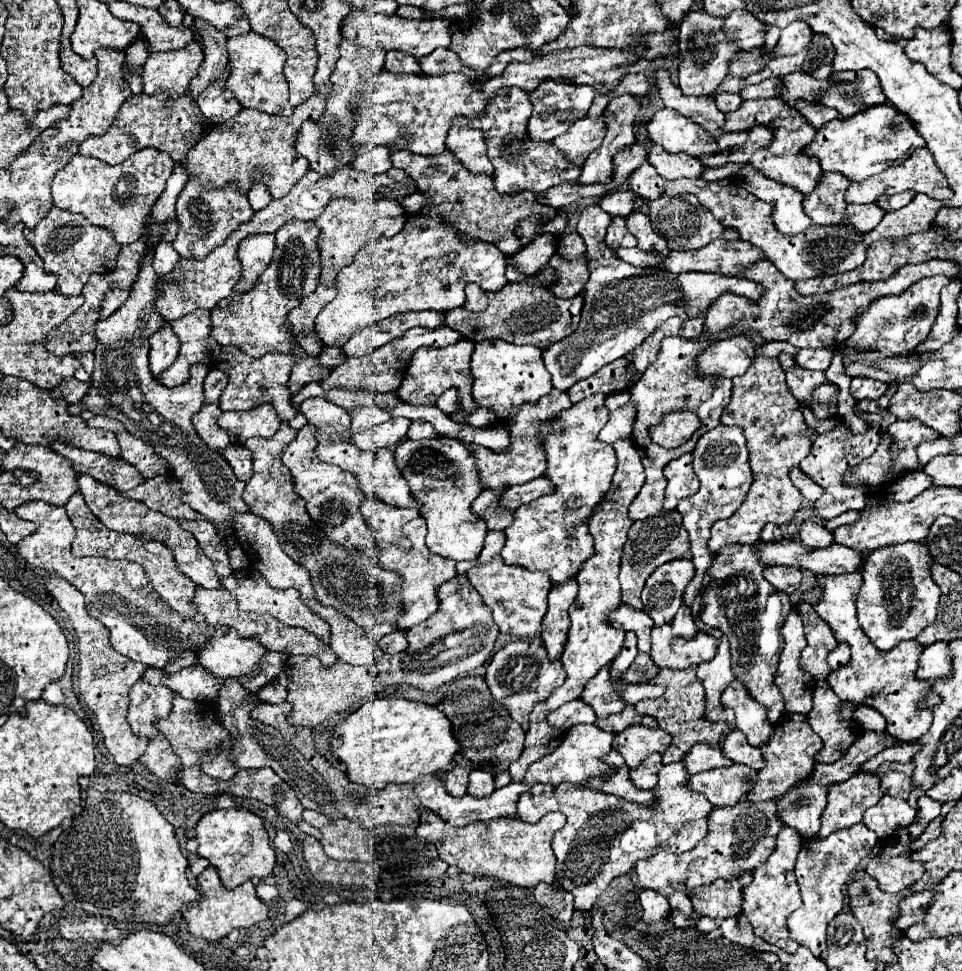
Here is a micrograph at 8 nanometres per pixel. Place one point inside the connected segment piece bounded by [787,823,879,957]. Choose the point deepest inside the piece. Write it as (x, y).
(823, 868)

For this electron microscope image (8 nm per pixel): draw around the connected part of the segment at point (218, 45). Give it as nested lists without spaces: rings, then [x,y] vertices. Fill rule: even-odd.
[[[201,19],[195,21],[195,29],[203,39],[205,61],[199,67],[199,75],[189,85],[189,95],[193,101],[201,95],[205,87],[209,87],[209,83],[215,83],[217,79],[221,79],[221,73],[225,71],[225,65],[227,65],[227,49],[225,49],[227,35],[219,33],[215,27],[211,27],[209,23],[203,23]]]

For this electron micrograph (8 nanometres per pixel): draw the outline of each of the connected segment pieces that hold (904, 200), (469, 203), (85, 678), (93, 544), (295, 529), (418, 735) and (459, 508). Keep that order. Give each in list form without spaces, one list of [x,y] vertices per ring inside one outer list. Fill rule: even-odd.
[[[903,191],[903,193],[897,193],[897,195],[893,195],[893,197],[881,197],[881,199],[877,199],[877,205],[881,207],[881,209],[885,209],[885,211],[895,211],[895,209],[901,209],[901,207],[905,207],[905,205],[909,205],[909,201],[915,197],[917,193],[913,193],[913,191]]]
[[[447,149],[441,155],[415,155],[411,151],[393,151],[391,155],[393,167],[403,169],[411,175],[411,179],[417,183],[419,191],[429,195],[429,203],[423,207],[423,215],[435,217],[445,215],[449,223],[457,223],[457,229],[479,239],[493,243],[501,253],[515,255],[521,247],[517,247],[517,235],[513,235],[513,227],[517,227],[517,219],[525,219],[525,215],[541,215],[541,219],[553,217],[557,211],[551,207],[537,203],[535,194],[523,191],[517,195],[499,195],[493,189],[493,183],[489,177],[483,179],[483,175],[471,175],[463,163]],[[467,175],[469,175],[469,195],[467,195]]]
[[[45,573],[45,587],[51,593],[51,597],[59,603],[59,607],[69,615],[73,629],[77,633],[79,643],[79,695],[85,701],[85,705],[95,713],[97,725],[103,733],[105,747],[113,755],[117,765],[131,765],[137,762],[143,749],[147,747],[147,739],[137,739],[131,733],[131,727],[125,719],[129,709],[129,687],[149,669],[145,663],[133,661],[121,653],[117,653],[109,643],[109,631],[105,625],[99,625],[97,619],[87,615],[85,601],[81,591],[77,591],[69,581],[63,581],[61,577],[53,573]]]
[[[73,493],[71,499],[67,501],[65,509],[67,509],[67,515],[69,515],[75,531],[77,531],[77,535],[73,539],[73,547],[71,547],[75,557],[89,557],[91,555],[91,557],[127,559],[127,561],[139,563],[141,567],[145,567],[149,583],[155,587],[155,591],[161,595],[161,599],[171,609],[175,609],[181,617],[197,617],[197,605],[193,603],[193,595],[195,595],[197,585],[187,575],[181,575],[181,571],[177,571],[177,563],[173,559],[173,553],[165,545],[161,545],[157,541],[145,543],[145,541],[141,541],[141,539],[137,539],[135,535],[129,535],[129,533],[109,531],[97,517],[91,515],[91,511],[89,511],[87,503],[83,501],[81,493]]]
[[[281,423],[281,429],[271,439],[249,439],[245,443],[245,447],[253,453],[253,477],[245,485],[243,501],[251,513],[261,515],[273,525],[283,551],[309,571],[315,599],[321,605],[333,607],[347,615],[373,643],[379,643],[383,635],[397,629],[393,623],[401,613],[401,603],[397,597],[399,575],[381,569],[373,555],[369,557],[359,551],[347,551],[331,543],[311,521],[305,511],[305,501],[293,491],[291,473],[281,461],[281,453],[285,451],[287,443],[295,439],[295,433],[297,431],[293,431],[287,423]]]
[[[373,699],[351,713],[343,723],[339,723],[333,731],[331,751],[345,763],[349,779],[353,783],[367,785],[371,789],[381,789],[385,783],[411,783],[419,775],[449,771],[455,767],[455,753],[459,751],[459,743],[453,735],[451,721],[441,715],[435,705],[425,705],[409,699]]]
[[[449,437],[411,441],[403,439],[395,449],[395,463],[411,487],[411,495],[421,503],[421,517],[427,521],[427,547],[453,561],[475,559],[487,535],[485,523],[471,513],[471,503],[481,493],[475,459],[469,449]]]

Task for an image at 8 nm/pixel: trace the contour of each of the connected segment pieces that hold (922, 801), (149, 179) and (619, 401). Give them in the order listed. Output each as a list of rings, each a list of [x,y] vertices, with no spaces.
[[[921,795],[919,801],[917,801],[917,805],[919,805],[917,819],[915,819],[915,823],[911,825],[911,833],[913,833],[915,837],[917,837],[919,833],[923,833],[923,829],[925,829],[935,817],[939,817],[939,813],[941,813],[941,803],[937,803],[935,799],[929,799],[927,795]]]
[[[159,149],[135,151],[119,165],[107,165],[95,157],[75,155],[53,179],[53,203],[71,213],[85,215],[93,225],[113,231],[119,245],[133,243],[141,237],[141,227],[153,203],[165,189],[175,161]]]
[[[621,391],[621,393],[611,393],[611,395],[607,395],[607,407],[609,407],[609,411],[615,411],[615,409],[619,409],[621,405],[625,405],[629,401],[629,391]]]

